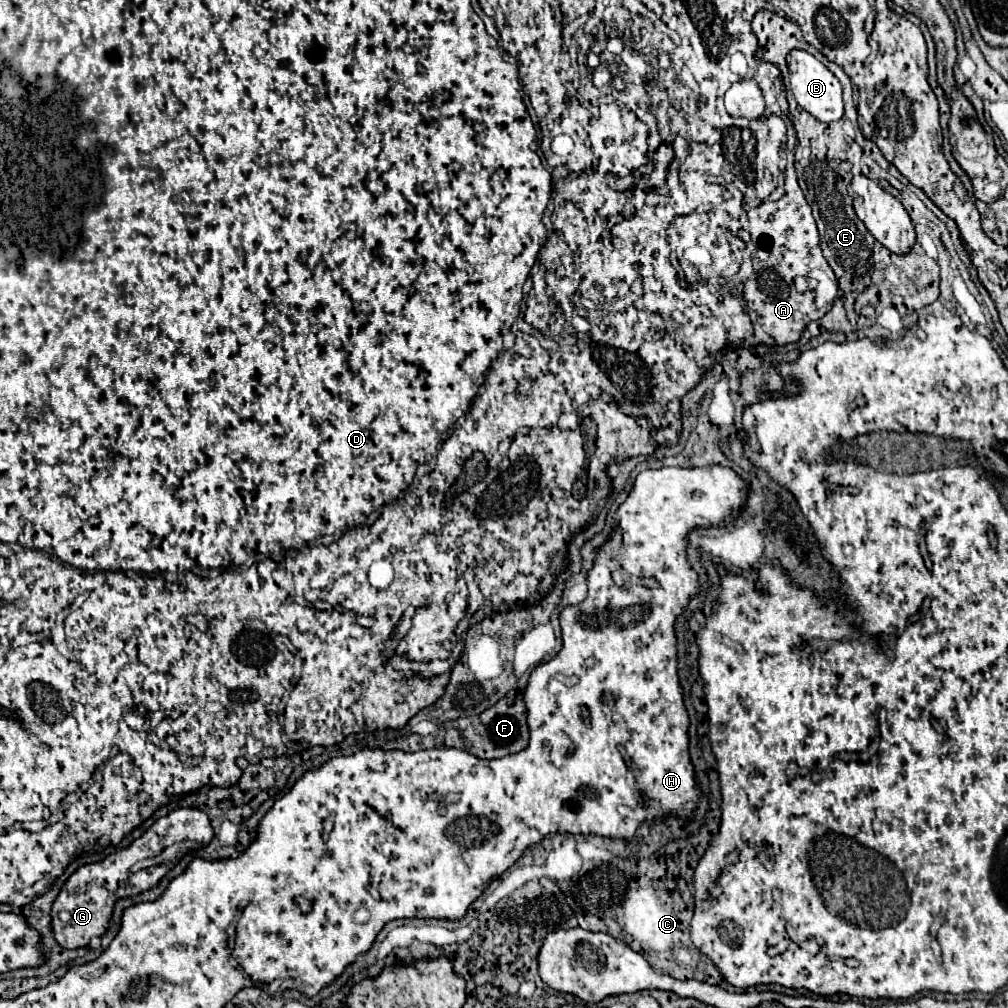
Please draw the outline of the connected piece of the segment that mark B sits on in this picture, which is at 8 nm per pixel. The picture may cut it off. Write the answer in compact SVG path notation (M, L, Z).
M792 50L788 58L788 68L790 68L790 84L792 84L792 94L796 102L810 112L814 118L820 122L834 122L840 120L844 114L844 104L842 104L842 86L838 78L812 54L806 50Z

